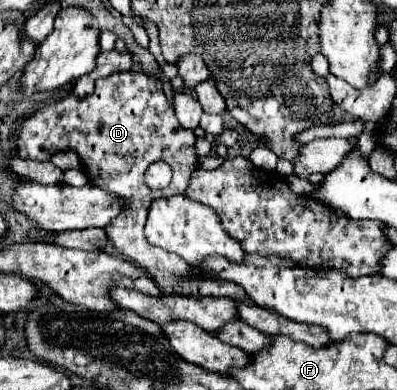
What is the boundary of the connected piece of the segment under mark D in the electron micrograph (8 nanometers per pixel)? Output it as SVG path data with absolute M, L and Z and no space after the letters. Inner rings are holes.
M126 71L98 79L94 93L88 97L68 95L58 103L38 109L34 115L20 123L16 149L22 159L34 161L48 161L54 151L76 151L88 183L118 195L124 203L122 213L104 229L108 233L108 239L132 263L146 269L162 291L194 297L210 295L248 301L242 287L234 283L216 283L214 279L194 279L194 283L186 283L182 275L186 275L186 271L194 271L194 267L186 265L186 261L178 259L178 255L150 245L144 237L150 203L156 197L182 195L188 187L190 175L198 167L194 143L194 131L184 129L178 123L174 109L164 95L162 81L142 71ZM154 161L164 161L172 167L172 181L164 191L152 191L144 181L144 173Z

